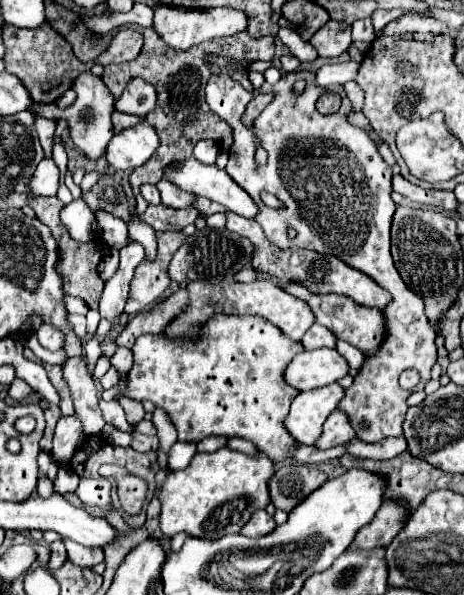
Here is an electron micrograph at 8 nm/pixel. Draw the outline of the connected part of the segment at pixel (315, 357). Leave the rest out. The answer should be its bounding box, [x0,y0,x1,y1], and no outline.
[283,349,349,391]

